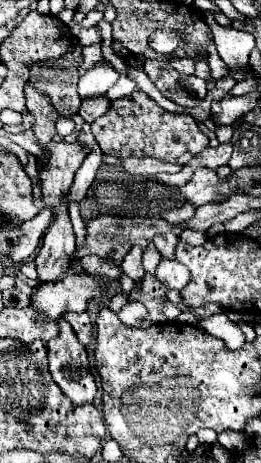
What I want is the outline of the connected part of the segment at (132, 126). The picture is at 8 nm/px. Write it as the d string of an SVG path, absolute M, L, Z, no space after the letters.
M133 92L131 96L113 100L111 110L93 122L93 136L101 152L107 156L115 158L151 156L179 166L185 166L195 154L207 148L207 136L199 130L193 116L165 112L145 92Z

